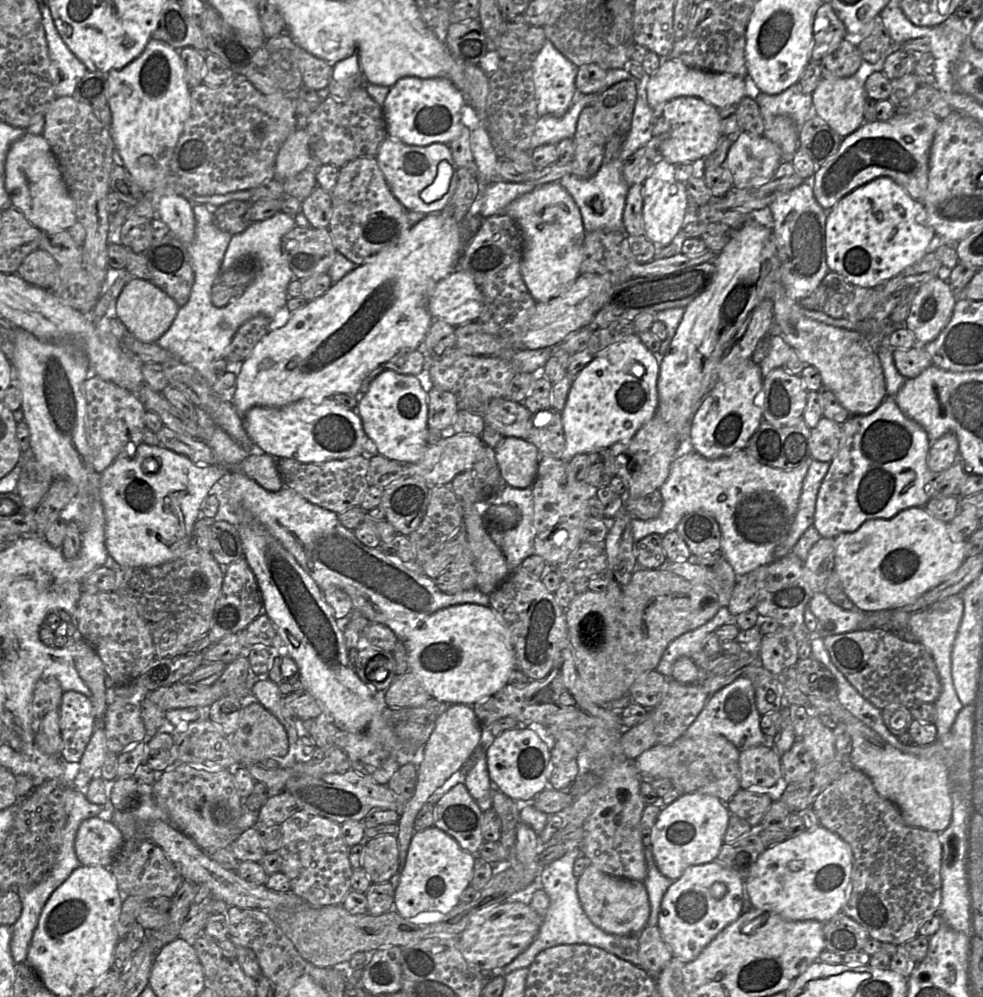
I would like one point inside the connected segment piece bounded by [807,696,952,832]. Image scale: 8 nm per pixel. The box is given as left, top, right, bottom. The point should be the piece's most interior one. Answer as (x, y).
(919, 787)

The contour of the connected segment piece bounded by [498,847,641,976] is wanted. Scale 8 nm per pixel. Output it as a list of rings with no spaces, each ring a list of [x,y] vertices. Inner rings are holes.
[[[580,847],[574,848],[563,857],[544,867],[538,885],[549,896],[550,905],[547,913],[542,918],[540,930],[534,941],[509,964],[498,971],[504,976],[521,968],[529,968],[535,957],[543,950],[560,944],[588,944],[604,949],[620,959],[640,966],[639,937],[634,935],[614,935],[607,933],[594,925],[584,912],[578,894],[578,879],[573,874],[575,860],[581,855]]]

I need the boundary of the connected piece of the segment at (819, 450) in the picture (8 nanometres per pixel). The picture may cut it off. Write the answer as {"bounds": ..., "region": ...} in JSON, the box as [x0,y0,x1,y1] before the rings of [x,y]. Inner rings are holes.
{"bounds":[811,417,841,462],"region":[[[822,417],[817,425],[811,429],[811,456],[818,461],[831,462],[841,446],[841,439],[841,425]]]}

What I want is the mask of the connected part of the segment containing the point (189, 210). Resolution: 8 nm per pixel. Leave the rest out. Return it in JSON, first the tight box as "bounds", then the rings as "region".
{"bounds":[107,38,195,246],"region":[[[151,38],[136,59],[107,75],[108,105],[112,114],[109,130],[114,151],[144,193],[159,194],[157,217],[169,227],[172,235],[187,246],[195,237],[194,204],[166,185],[175,147],[191,111],[191,88],[179,51]]]}

